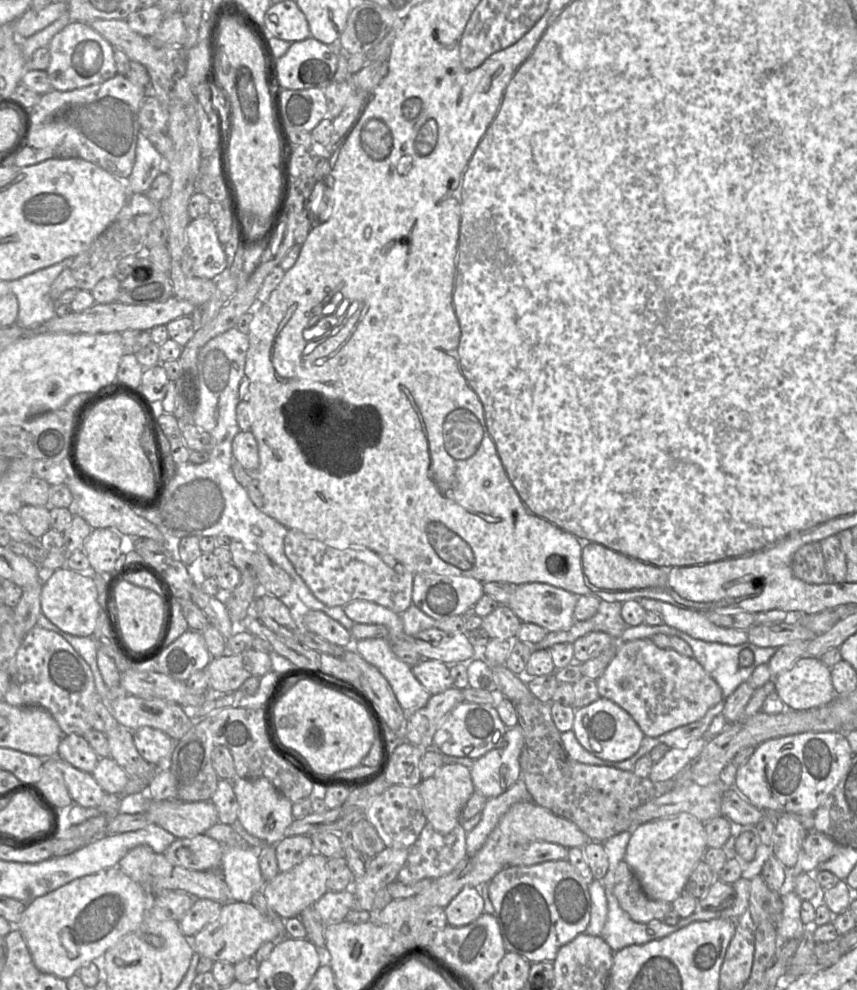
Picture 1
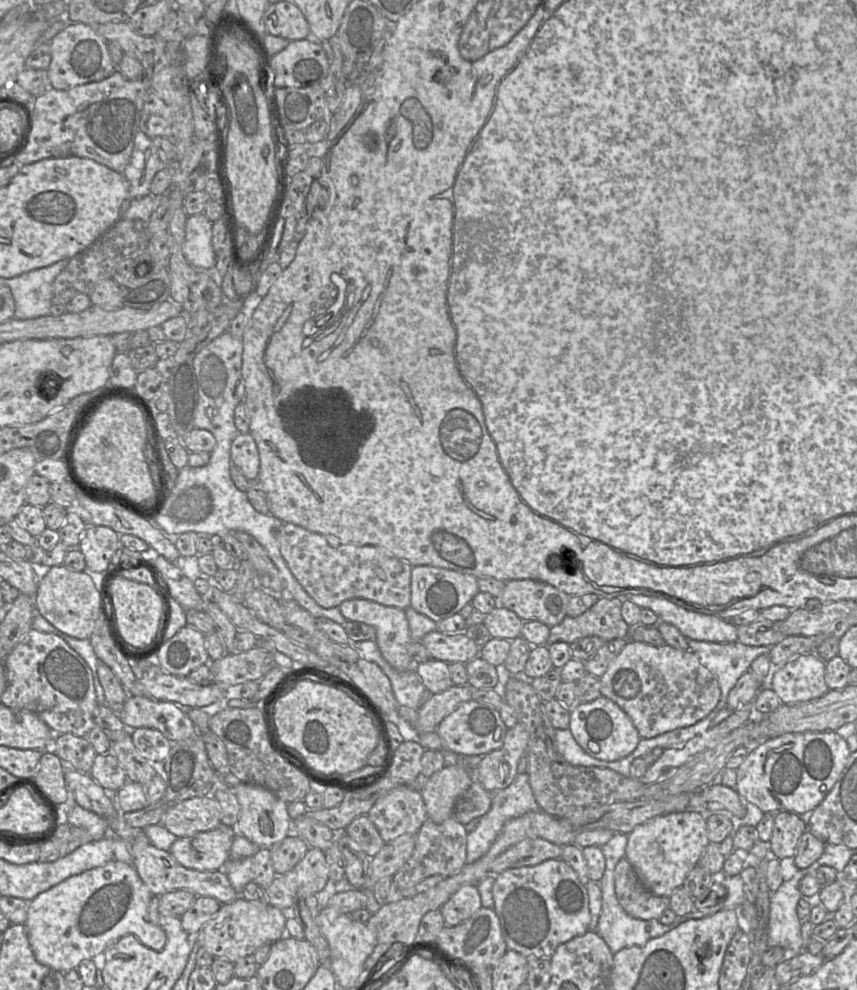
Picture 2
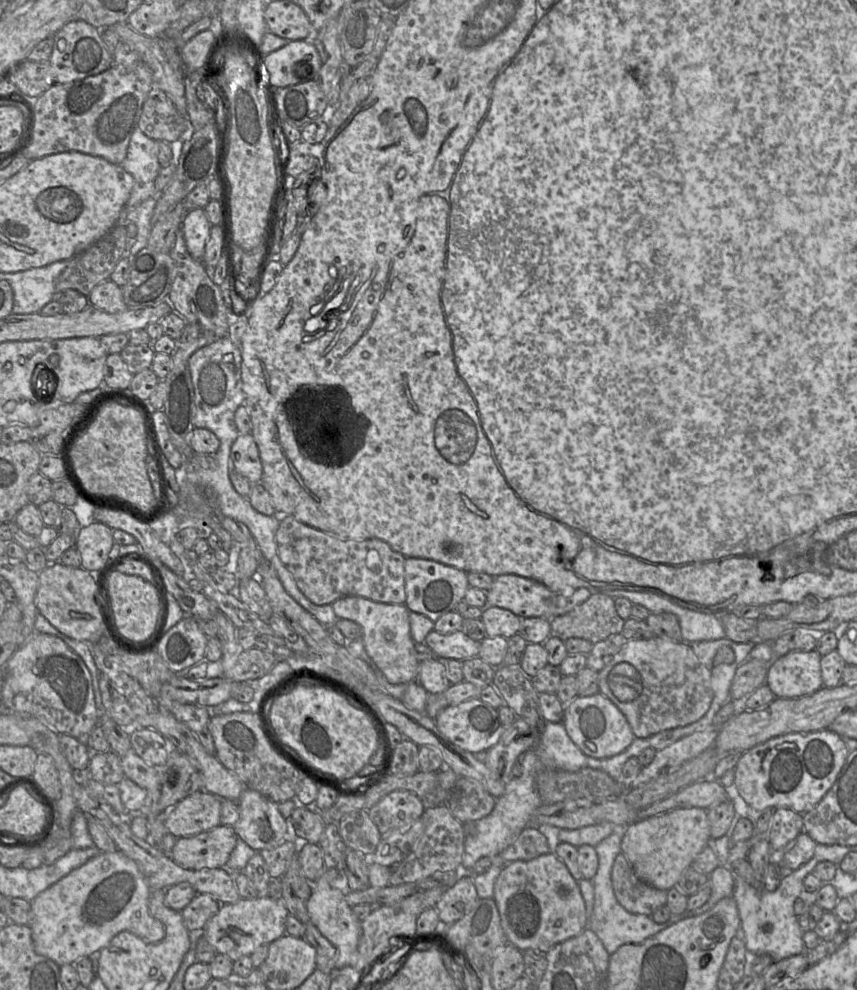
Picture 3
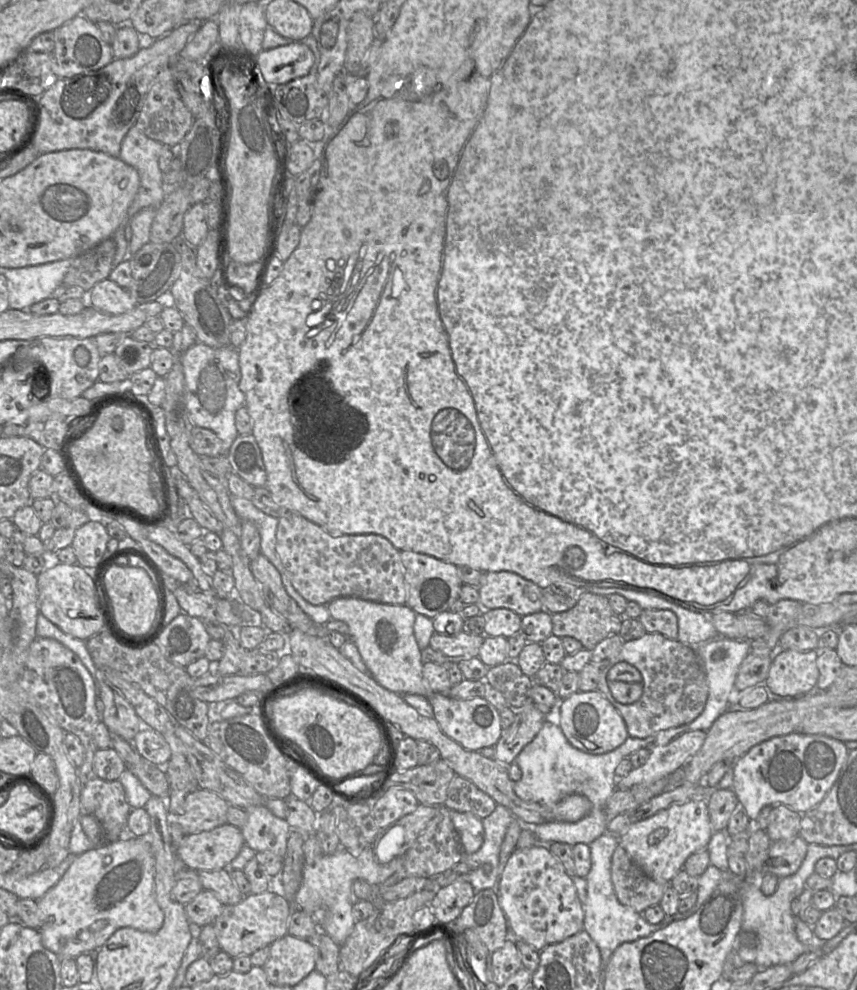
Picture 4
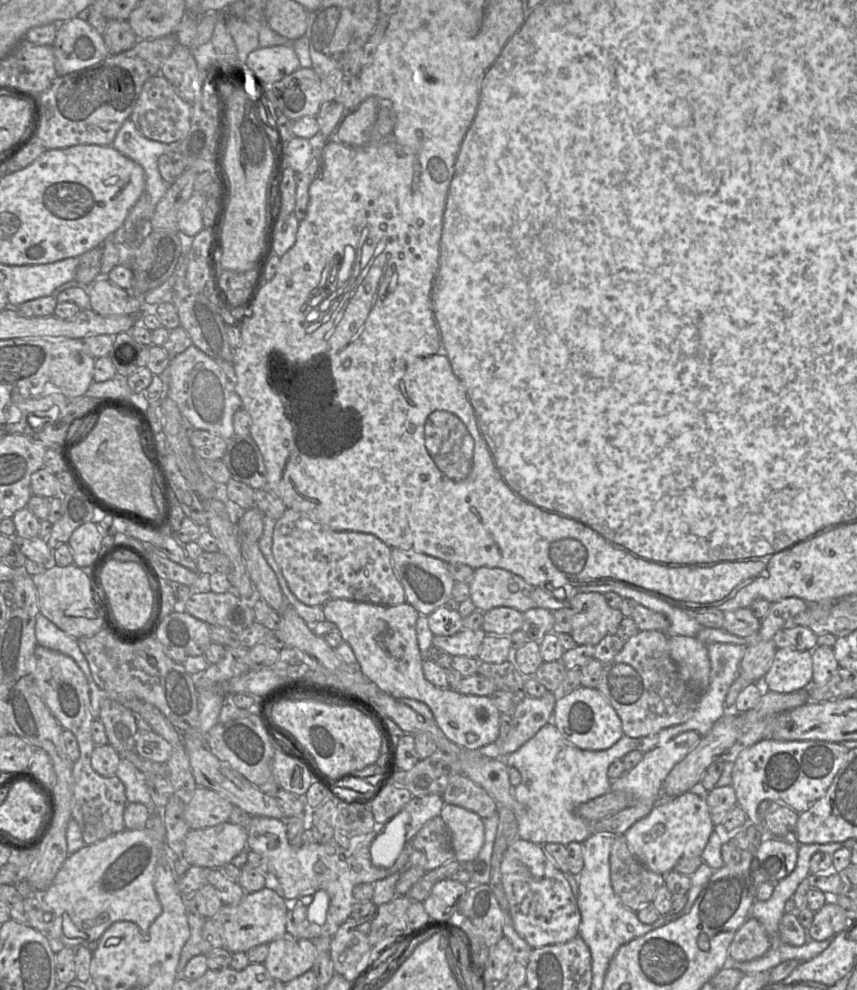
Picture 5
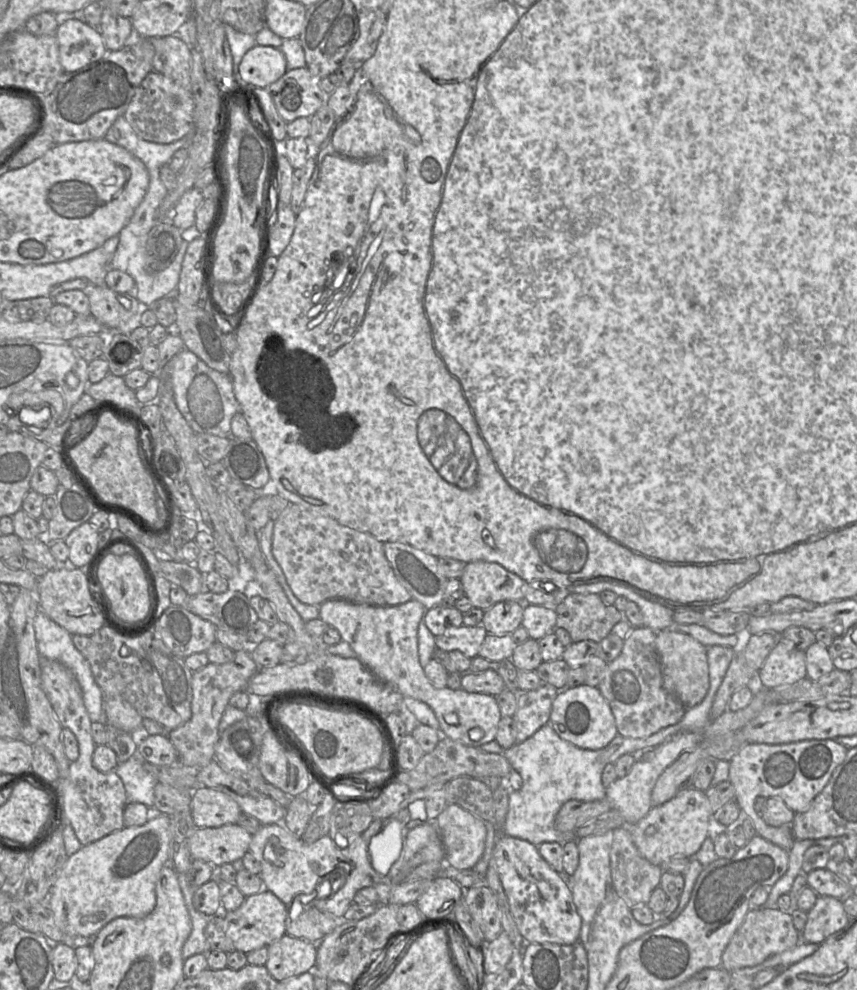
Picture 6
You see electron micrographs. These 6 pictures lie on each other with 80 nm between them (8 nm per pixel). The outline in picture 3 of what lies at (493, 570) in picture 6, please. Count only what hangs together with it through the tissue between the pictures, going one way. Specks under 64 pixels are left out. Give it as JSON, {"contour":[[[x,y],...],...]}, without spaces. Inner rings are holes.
{"contour":[[[504,574],[494,577],[492,587],[486,592],[487,606],[508,609],[522,620],[556,616],[556,594],[536,580]]]}

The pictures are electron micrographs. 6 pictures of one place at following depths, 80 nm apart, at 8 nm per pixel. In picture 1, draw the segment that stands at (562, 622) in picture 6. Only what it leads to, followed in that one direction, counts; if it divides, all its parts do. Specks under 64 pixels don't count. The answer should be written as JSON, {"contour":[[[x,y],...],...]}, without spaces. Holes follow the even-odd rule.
{"contour":[[[600,601],[598,611],[591,618],[575,621],[566,631],[548,632],[545,638],[534,647],[535,649],[550,649],[555,644],[571,643],[591,632],[603,632],[613,639],[619,640],[628,626],[622,617],[622,602]]]}

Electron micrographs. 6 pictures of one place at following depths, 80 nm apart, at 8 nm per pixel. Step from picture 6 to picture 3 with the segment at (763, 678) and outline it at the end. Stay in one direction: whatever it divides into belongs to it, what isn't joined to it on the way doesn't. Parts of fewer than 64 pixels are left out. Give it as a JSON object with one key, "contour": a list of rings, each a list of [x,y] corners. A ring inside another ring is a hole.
{"contour":[[[814,649],[778,657],[769,667],[765,684],[778,698],[799,698],[823,687],[821,655]]]}

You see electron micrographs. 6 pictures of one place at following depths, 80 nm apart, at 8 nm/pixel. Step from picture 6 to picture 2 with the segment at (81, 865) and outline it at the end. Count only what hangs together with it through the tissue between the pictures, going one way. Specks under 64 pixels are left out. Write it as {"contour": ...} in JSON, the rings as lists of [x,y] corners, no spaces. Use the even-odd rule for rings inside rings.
{"contour":[[[116,859],[109,861],[104,866],[65,879],[38,894],[28,903],[24,925],[36,960],[51,969],[66,973],[77,969],[81,962],[104,953],[114,942],[128,934],[136,936],[145,946],[160,951],[167,942],[167,935],[161,927],[149,921],[148,907],[152,897],[151,891],[133,865]]]}

